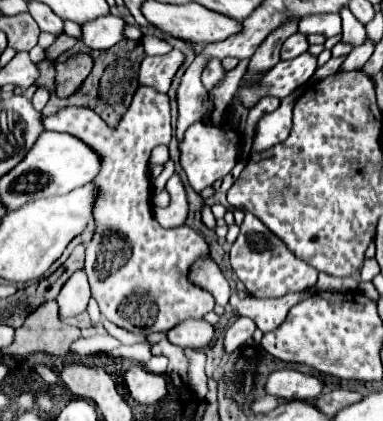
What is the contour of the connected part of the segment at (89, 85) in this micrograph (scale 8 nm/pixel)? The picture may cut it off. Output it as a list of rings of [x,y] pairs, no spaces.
[[[119,41],[115,47],[107,49],[107,51],[95,51],[95,49],[89,49],[87,45],[83,43],[77,43],[71,51],[63,53],[59,57],[59,61],[71,57],[73,53],[87,53],[93,57],[95,65],[93,65],[93,71],[91,75],[85,79],[83,87],[79,89],[79,97],[73,97],[73,105],[87,105],[89,109],[93,109],[95,113],[99,113],[111,127],[117,125],[117,121],[123,117],[123,113],[127,111],[129,103],[131,103],[131,97],[135,93],[135,89],[139,87],[137,83],[137,75],[139,75],[139,65],[145,57],[145,51],[143,51],[143,45],[141,41]]]

